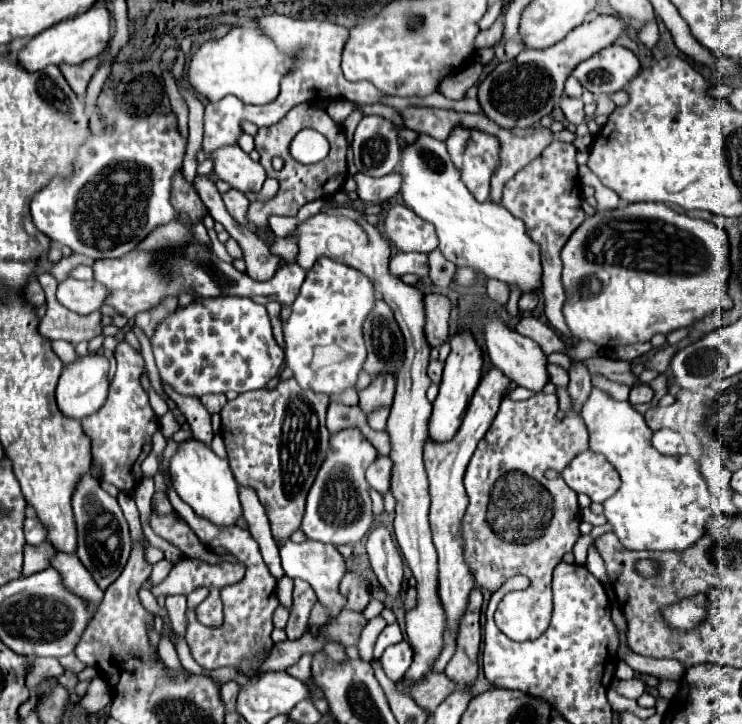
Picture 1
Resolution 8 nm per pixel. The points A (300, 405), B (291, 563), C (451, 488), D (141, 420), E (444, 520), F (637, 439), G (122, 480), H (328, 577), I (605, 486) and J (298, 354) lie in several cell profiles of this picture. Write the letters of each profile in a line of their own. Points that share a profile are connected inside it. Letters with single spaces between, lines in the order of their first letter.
A
B H
C E
D G
F
I
J

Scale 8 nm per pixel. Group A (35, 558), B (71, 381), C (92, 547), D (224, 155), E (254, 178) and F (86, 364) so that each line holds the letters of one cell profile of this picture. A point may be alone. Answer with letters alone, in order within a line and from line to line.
A
B F
C
D E

